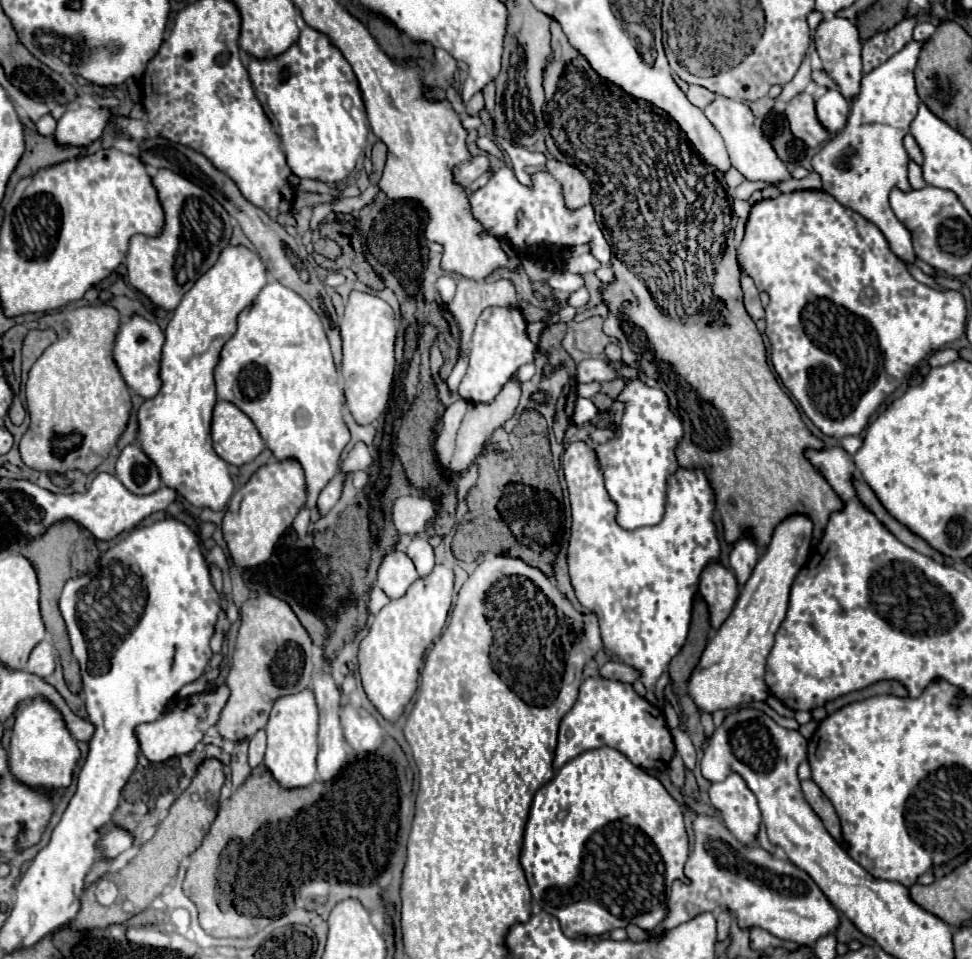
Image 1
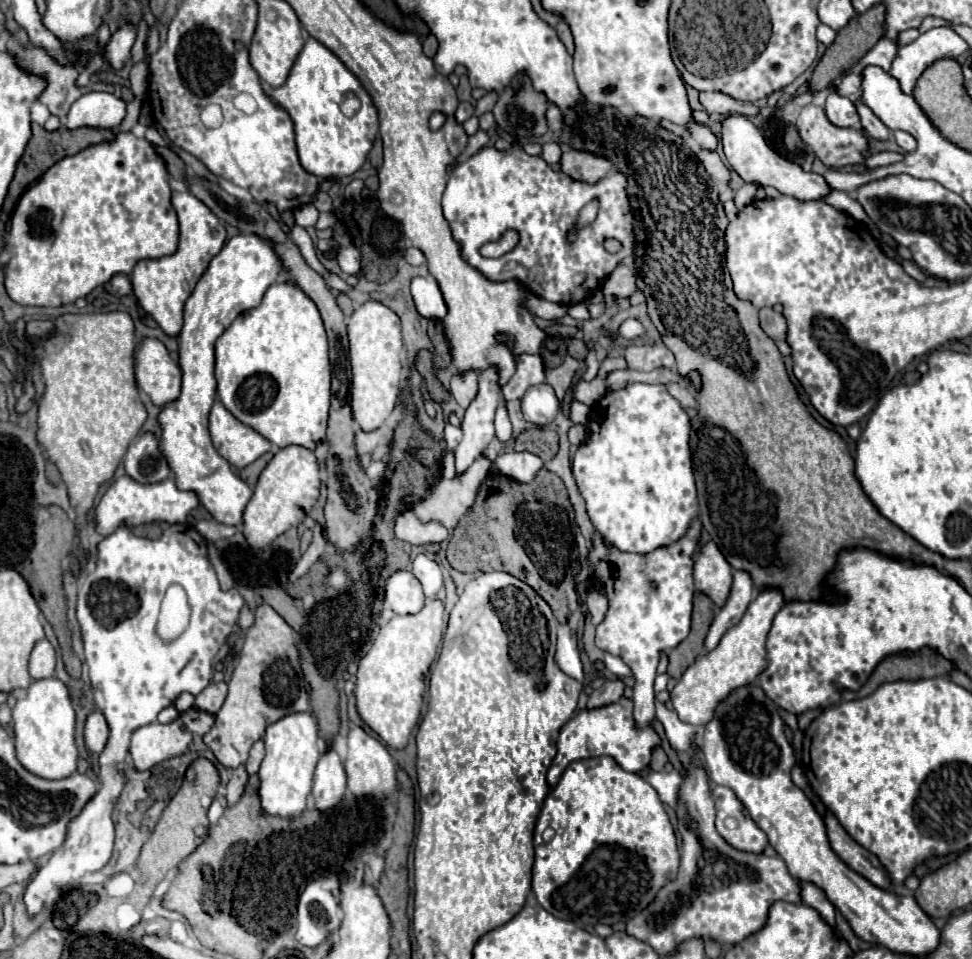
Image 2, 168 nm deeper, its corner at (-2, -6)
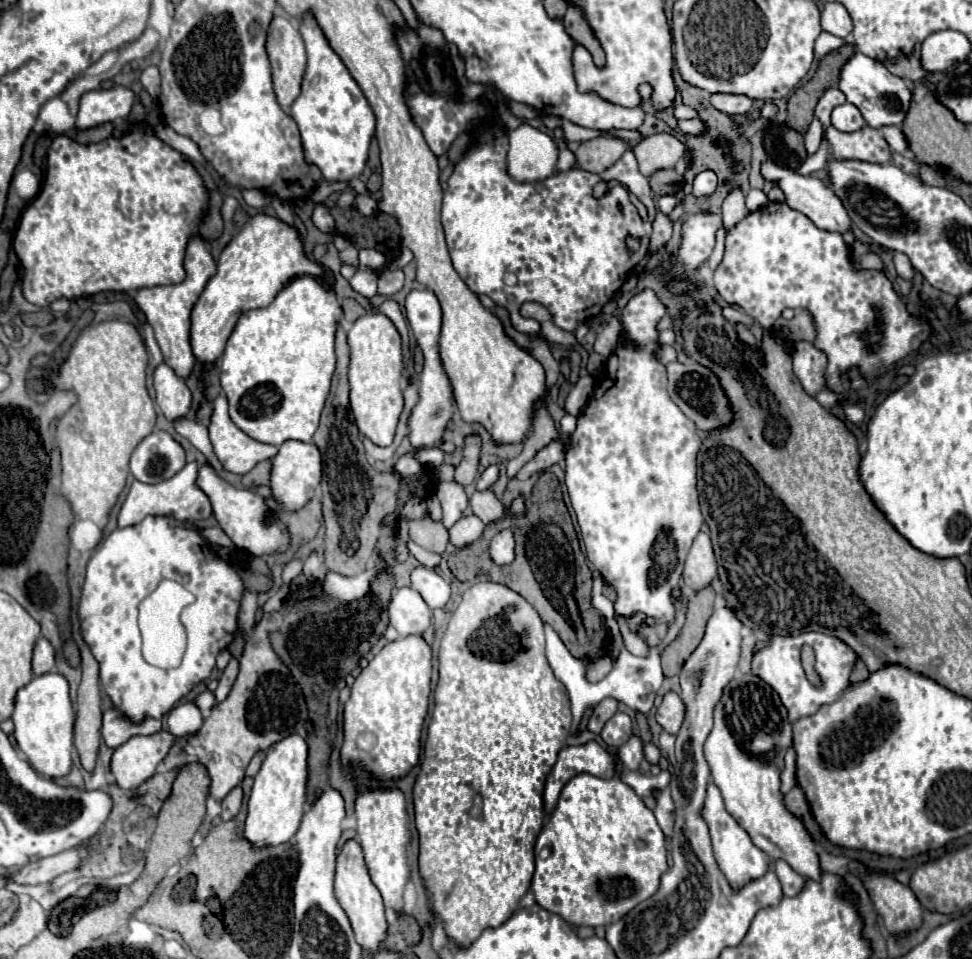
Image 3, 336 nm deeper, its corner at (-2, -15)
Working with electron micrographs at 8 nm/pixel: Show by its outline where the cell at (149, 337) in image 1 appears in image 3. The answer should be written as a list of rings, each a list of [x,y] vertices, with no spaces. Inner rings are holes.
[[[161,363],[155,367],[153,389],[155,389],[155,403],[169,421],[183,417],[189,411],[191,393],[185,381],[177,377],[169,365]]]

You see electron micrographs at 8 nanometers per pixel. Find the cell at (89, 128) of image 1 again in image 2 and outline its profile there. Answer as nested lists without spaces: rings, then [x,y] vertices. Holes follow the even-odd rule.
[[[87,92],[77,98],[67,114],[67,128],[113,128],[125,118],[125,100],[109,92]]]

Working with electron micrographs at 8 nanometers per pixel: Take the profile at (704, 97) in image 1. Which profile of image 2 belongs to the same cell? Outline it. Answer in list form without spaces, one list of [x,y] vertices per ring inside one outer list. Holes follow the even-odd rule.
[[[701,92],[699,96],[703,108],[709,114],[719,114],[719,116],[729,116],[729,114],[745,114],[745,116],[753,116],[759,112],[757,106],[753,106],[751,102],[739,102],[723,92]]]

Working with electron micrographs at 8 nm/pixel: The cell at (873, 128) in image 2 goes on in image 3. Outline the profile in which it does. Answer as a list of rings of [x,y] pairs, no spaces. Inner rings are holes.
[[[891,153],[891,159],[893,159],[893,165],[895,167],[899,167],[901,171],[905,171],[905,173],[909,173],[909,175],[913,175],[913,177],[917,177],[917,169],[919,169],[919,165],[913,161],[913,159],[907,159],[907,157],[901,157],[899,153]]]

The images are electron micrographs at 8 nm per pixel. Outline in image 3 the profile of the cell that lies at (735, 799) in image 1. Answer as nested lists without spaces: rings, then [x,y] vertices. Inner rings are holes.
[[[713,783],[707,787],[703,817],[705,817],[707,825],[709,825],[715,859],[717,859],[721,871],[727,875],[727,879],[729,879],[729,883],[733,887],[741,887],[743,883],[749,883],[751,879],[757,879],[757,877],[761,877],[761,875],[767,873],[767,869],[769,869],[769,857],[761,849],[757,849],[753,845],[753,841],[747,835],[747,831],[727,813],[725,803],[723,803],[723,797],[721,797],[719,789]]]

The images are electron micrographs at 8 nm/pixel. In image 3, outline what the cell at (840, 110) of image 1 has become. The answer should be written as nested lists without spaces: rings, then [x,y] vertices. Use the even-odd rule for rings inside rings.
[[[843,103],[839,107],[833,109],[831,113],[831,125],[839,131],[845,131],[845,133],[851,133],[851,131],[857,131],[865,125],[865,119],[863,115],[859,115],[859,109],[851,103]]]

